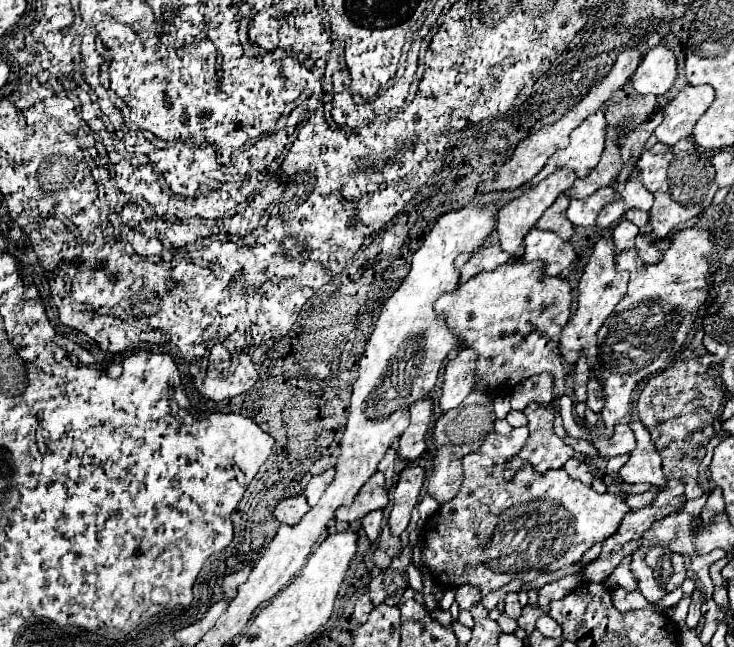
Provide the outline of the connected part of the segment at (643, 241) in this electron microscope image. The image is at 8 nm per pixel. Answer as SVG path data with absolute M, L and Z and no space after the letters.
M637 236L635 238L635 248L637 248L637 252L639 252L639 258L643 260L643 262L659 262L657 258L661 256L661 248L653 242L653 240L649 240L649 238L645 238L645 236Z

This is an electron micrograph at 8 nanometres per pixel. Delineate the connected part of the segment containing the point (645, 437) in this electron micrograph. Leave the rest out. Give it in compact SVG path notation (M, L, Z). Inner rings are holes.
M633 420L631 430L637 438L637 446L631 452L627 464L619 470L619 476L627 484L639 484L639 482L649 482L657 488L665 486L665 476L661 472L661 456L653 448L653 442L649 440L649 430L639 420Z

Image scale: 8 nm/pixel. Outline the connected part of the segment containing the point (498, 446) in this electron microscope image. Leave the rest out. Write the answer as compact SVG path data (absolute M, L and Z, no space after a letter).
M527 426L515 428L513 434L509 434L509 436L499 436L499 434L495 434L495 432L489 434L487 440L483 442L483 446L481 446L477 452L467 454L467 456L463 458L463 484L461 484L459 494L455 494L455 498L451 498L449 502L441 504L441 506L437 508L437 512L425 522L425 526L423 526L423 550L421 550L421 560L423 560L423 566L429 570L433 582L435 582L435 584L441 584L443 590L447 590L447 588L457 588L457 586L461 586L461 584L471 584L471 586L475 586L475 588L481 590L481 596L485 596L487 592L497 590L497 588L509 584L511 580L531 582L531 580L535 580L537 576L541 576L541 574L545 574L545 572L555 572L555 570L559 570L559 568L563 568L563 566L577 564L577 562L581 560L581 556L583 556L593 544L605 542L605 538L611 538L611 536L617 532L621 518L631 510L631 508L625 504L625 498L623 498L623 496L615 496L615 494L607 494L607 492L605 492L605 494L597 494L591 486L585 486L583 482L573 480L573 478L571 478L565 470L561 470L561 468L559 468L559 470L547 470L545 474L537 474L533 468L521 466L521 470L517 470L517 474L513 474L511 480L505 480L505 478L503 478L503 470L505 470L505 468L509 466L509 462L519 454L519 450L525 446L527 438L529 438L529 428L527 428Z

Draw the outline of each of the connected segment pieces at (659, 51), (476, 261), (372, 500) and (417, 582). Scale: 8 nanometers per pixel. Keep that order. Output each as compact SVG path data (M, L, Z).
M655 46L643 56L629 82L637 94L663 96L673 86L675 76L677 64L673 52L665 46Z
M491 244L491 246L487 246L471 256L471 260L461 270L461 282L469 280L471 276L477 276L483 270L493 270L493 268L505 264L509 258L511 256L507 252L503 252L499 244Z
M375 472L365 486L359 490L359 494L355 496L351 506L339 506L335 516L337 520L343 522L355 522L361 520L365 514L373 512L373 510L381 510L387 506L389 498L387 498L387 490L383 488L383 472Z
M413 564L407 568L407 576L409 576L409 586L413 588L413 590L423 590L423 574L421 574L421 570L419 568L415 568Z

